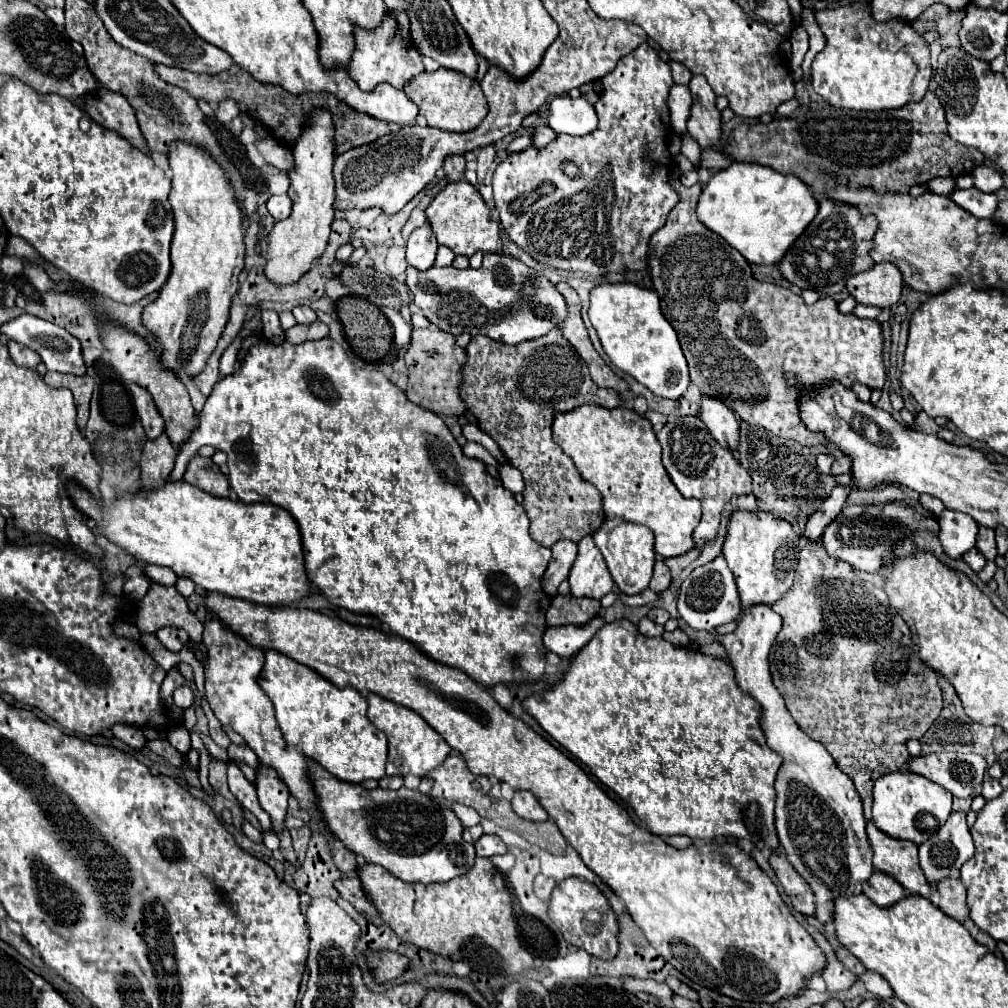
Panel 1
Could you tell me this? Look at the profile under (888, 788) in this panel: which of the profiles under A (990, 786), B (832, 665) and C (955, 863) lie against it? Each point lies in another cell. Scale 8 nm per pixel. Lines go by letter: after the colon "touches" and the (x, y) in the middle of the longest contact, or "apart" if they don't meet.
A: apart
B: touches (873, 788)
C: touches (938, 830)

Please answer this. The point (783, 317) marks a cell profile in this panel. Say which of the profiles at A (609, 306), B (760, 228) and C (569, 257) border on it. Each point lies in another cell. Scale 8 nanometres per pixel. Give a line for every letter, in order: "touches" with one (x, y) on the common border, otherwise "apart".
A: touches (675, 332)
B: touches (715, 232)
C: touches (666, 218)

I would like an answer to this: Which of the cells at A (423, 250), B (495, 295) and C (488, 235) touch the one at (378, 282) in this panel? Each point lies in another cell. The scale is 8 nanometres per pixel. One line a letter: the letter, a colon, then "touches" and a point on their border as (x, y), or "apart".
A: apart
B: touches (411, 293)
C: apart

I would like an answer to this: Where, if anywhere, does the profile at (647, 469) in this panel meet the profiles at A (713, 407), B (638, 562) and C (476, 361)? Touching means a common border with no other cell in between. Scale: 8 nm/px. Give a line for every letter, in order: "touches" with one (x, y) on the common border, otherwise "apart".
A: apart
B: touches (637, 523)
C: touches (578, 470)

